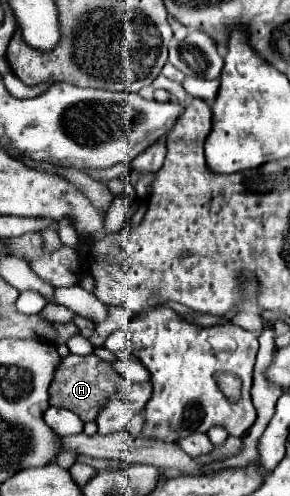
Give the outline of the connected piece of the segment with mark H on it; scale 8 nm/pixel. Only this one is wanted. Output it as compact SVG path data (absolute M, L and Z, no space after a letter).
M69 354L69 356L61 358L61 362L55 370L53 382L49 386L49 404L67 408L67 410L75 412L83 422L89 422L89 420L95 420L101 406L105 406L105 402L115 396L117 384L119 384L119 374L115 372L115 368L109 362L103 362L95 354L89 354L89 356Z

